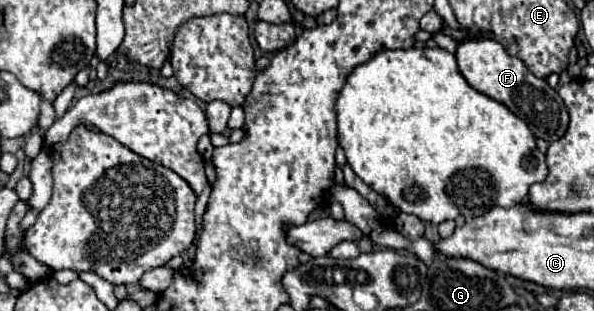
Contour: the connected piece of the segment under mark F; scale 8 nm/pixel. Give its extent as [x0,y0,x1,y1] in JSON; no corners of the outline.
[455,38,569,142]

